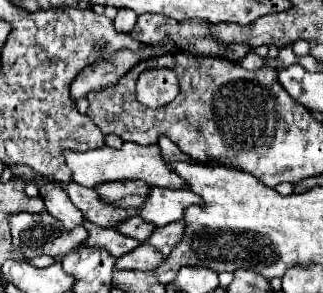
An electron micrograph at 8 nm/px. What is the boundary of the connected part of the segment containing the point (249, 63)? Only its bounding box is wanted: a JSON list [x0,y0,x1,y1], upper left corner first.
[235,53,267,71]

